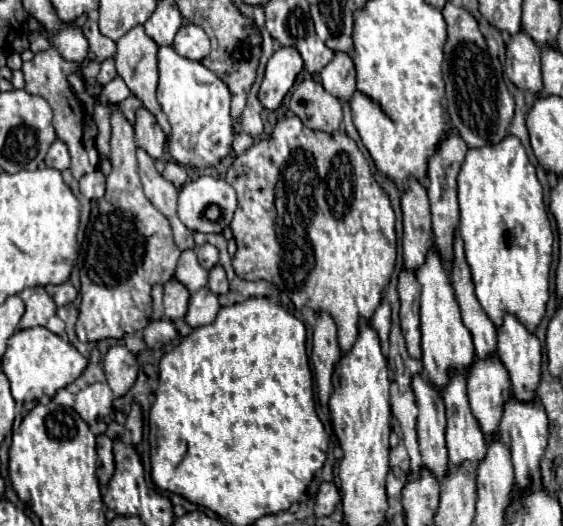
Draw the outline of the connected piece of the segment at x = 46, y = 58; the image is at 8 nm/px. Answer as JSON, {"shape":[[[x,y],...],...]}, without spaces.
{"shape":[[[49,48],[45,52],[37,52],[31,62],[23,64],[25,90],[29,94],[43,96],[49,102],[49,106],[53,108],[53,128],[57,132],[57,138],[63,140],[69,146],[71,172],[73,172],[75,180],[79,180],[83,174],[91,172],[87,150],[83,148],[83,142],[81,142],[81,136],[83,136],[83,108],[81,108],[81,102],[75,98],[75,94],[73,94],[73,90],[71,90],[71,86],[67,82],[67,74],[79,72],[79,68],[83,68],[83,66],[67,62],[67,60],[61,60],[61,56],[59,56],[59,52],[55,48]]]}

